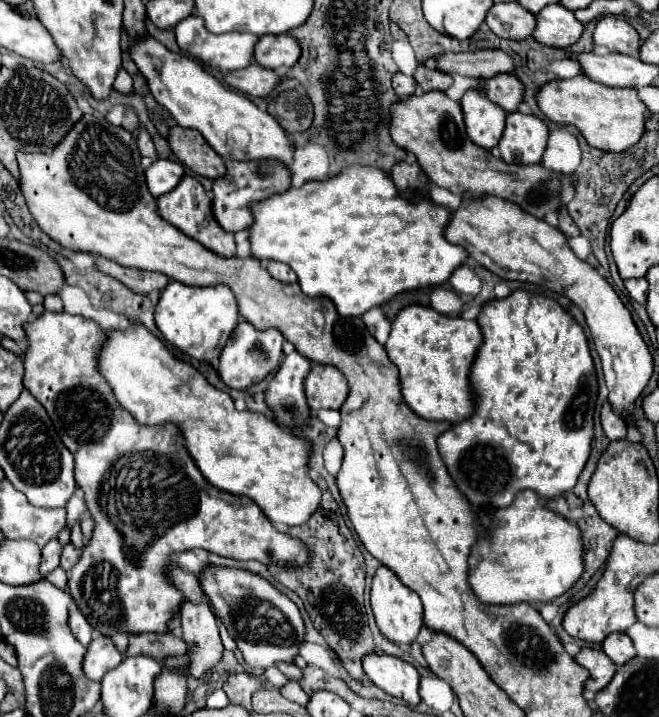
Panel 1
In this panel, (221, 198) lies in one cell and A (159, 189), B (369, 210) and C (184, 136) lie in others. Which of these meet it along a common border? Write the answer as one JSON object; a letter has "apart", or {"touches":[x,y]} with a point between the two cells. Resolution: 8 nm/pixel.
{"A":"apart","B":{"touches":[261,201]},"C":{"touches":[224,172]}}

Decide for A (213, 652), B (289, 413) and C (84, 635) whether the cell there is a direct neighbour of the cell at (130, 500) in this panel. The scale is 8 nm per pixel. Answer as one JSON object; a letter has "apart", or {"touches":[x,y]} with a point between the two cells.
{"A":{"touches":[181,602]},"B":"apart","C":{"touches":[83,615]}}

